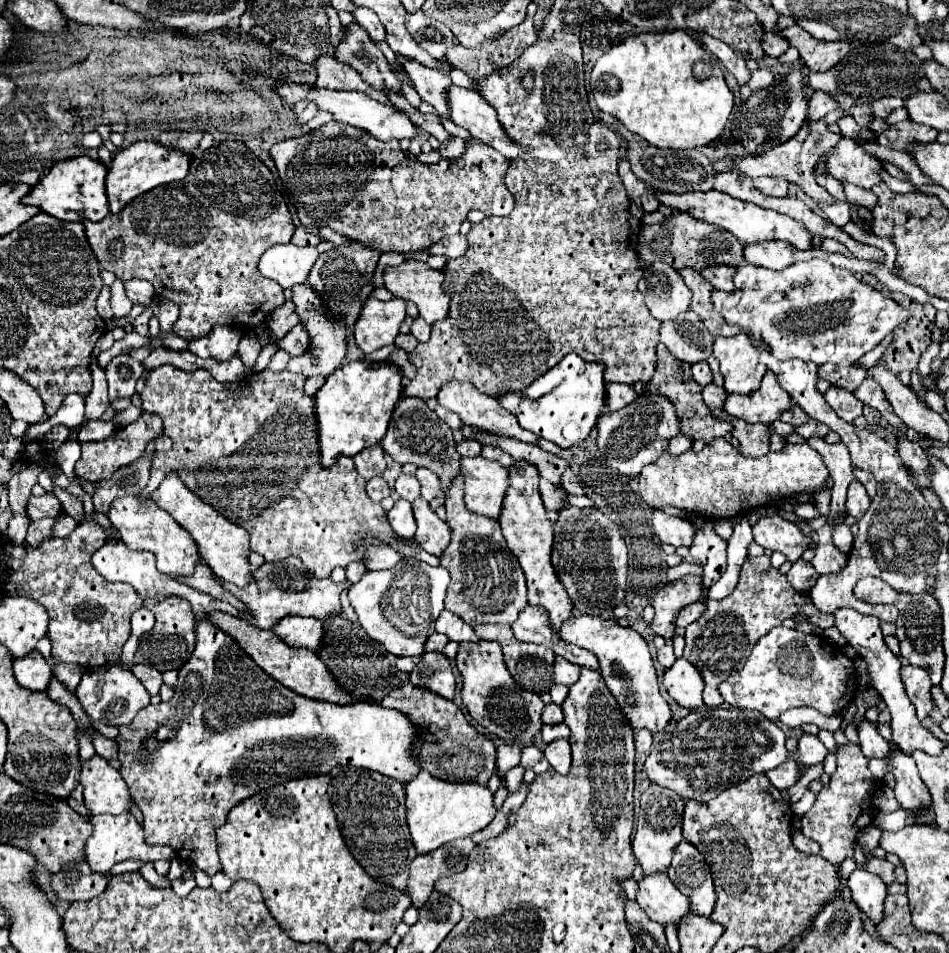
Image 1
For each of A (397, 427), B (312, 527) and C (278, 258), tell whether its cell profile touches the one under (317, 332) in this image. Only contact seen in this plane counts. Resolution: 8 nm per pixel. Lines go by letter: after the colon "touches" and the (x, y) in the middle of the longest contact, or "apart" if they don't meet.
A: apart
B: touches (297, 372)
C: touches (298, 284)

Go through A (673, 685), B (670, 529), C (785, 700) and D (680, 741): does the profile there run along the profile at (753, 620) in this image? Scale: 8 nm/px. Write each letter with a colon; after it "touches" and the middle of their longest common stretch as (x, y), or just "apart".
A: touches (700, 674)
B: apart
C: touches (745, 662)
D: touches (711, 706)

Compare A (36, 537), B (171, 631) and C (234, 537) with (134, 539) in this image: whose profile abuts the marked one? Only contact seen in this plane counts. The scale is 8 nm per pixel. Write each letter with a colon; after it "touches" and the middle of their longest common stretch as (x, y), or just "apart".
A: apart
B: apart
C: touches (178, 524)

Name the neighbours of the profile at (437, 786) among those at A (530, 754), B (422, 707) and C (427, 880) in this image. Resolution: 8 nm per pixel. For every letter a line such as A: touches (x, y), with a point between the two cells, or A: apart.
A: apart
B: touches (450, 781)
C: touches (444, 844)

